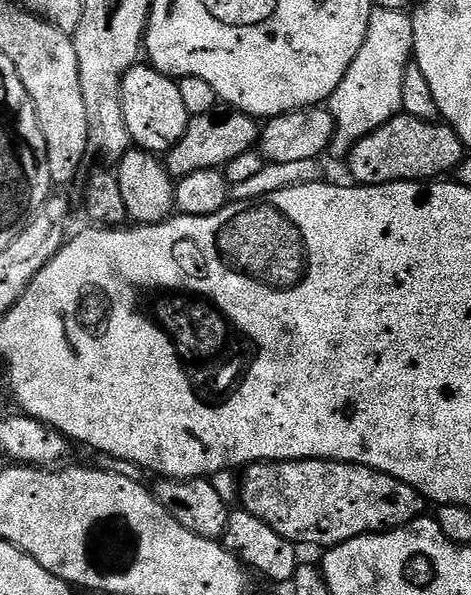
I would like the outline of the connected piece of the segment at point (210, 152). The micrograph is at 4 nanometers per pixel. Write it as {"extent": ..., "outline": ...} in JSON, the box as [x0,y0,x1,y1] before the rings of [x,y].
{"extent":[167,109,261,181],"outline":[[[217,109],[209,115],[193,115],[188,120],[182,141],[178,141],[178,145],[167,152],[168,173],[173,180],[179,181],[199,170],[223,169],[227,163],[234,161],[234,157],[253,150],[257,146],[260,132],[261,128],[253,116],[235,109]]]}

